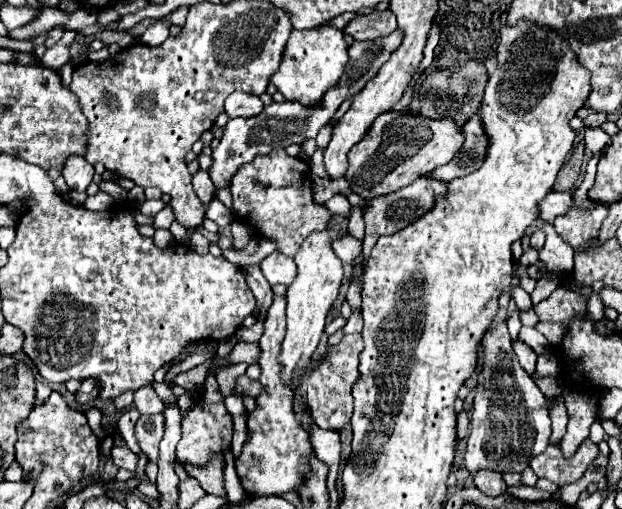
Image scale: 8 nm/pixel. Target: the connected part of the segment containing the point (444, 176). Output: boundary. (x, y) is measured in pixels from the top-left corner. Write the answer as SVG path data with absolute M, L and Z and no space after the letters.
M477 112L465 126L465 144L461 146L461 152L457 152L457 156L441 166L441 168L435 168L431 172L433 178L437 180L453 180L453 178L459 178L459 176L467 176L471 172L477 170L477 166L483 164L485 160L485 152L489 148L489 140L485 136L485 128L481 124L481 114Z

